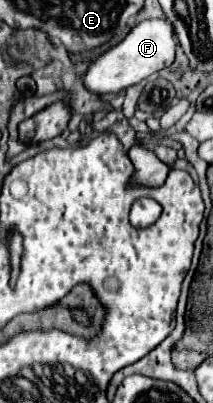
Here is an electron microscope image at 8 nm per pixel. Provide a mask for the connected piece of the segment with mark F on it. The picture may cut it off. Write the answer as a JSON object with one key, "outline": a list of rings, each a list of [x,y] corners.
{"outline":[[[153,18],[153,20],[143,20],[139,22],[123,42],[101,54],[87,70],[85,74],[85,86],[95,92],[95,94],[109,94],[109,92],[121,92],[127,90],[129,86],[145,80],[147,76],[167,68],[175,60],[175,50],[177,50],[177,38],[175,38],[175,28],[167,18]]]}

